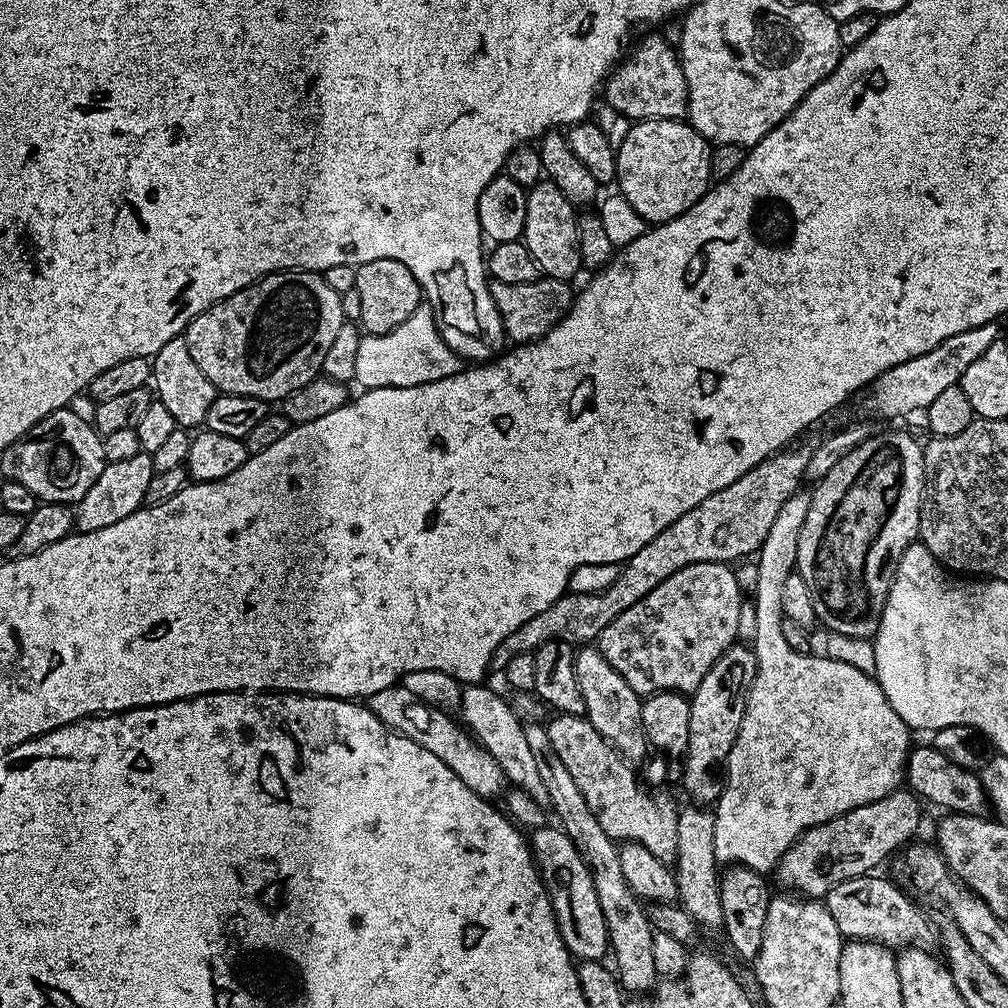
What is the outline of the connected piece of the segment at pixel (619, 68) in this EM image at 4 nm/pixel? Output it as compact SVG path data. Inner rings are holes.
M648 36L632 53L625 55L612 69L602 88L602 96L608 99L612 112L626 116L632 122L642 120L684 120L688 115L688 87L686 74L680 65L677 49L672 48L660 36Z

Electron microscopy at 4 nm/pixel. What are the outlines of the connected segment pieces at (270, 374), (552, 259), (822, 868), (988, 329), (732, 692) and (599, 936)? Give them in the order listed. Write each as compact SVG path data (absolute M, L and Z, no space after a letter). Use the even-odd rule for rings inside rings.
M269 272L230 298L220 300L206 311L198 313L182 335L202 374L206 374L206 378L210 378L210 382L214 382L221 393L279 402L321 375L322 358L326 358L326 350L330 350L338 330L342 330L346 322L340 298L337 292L326 286L323 275L315 272Z
M547 178L540 179L534 187L527 189L527 194L524 245L530 254L534 254L534 262L538 262L543 275L555 280L575 281L575 276L582 272L576 233L577 209L568 201L566 194L562 194L562 190L558 190L558 186Z
M897 790L878 802L855 807L838 818L805 828L776 865L774 876L788 887L785 889L795 890L801 897L824 898L836 884L871 873L897 847L898 850L909 843L920 824L921 807L915 793Z
M993 322L962 330L962 334L946 338L946 342L938 342L934 350L926 350L926 354L918 354L918 358L910 358L886 370L867 389L865 410L872 416L881 416L884 420L896 420L899 416L910 415L911 412L923 413L930 406L930 402L938 398L938 394L943 394L948 387L959 384L967 368L1001 335L1000 326Z
M737 642L728 648L710 666L706 678L698 686L698 690L690 696L690 738L688 739L688 752L684 755L684 778L682 787L688 791L689 801L695 802L700 806L712 806L720 799L724 789L724 778L728 766L728 755L734 746L734 738L738 738L738 726L742 726L742 714L746 710L746 698L750 686L754 682L756 673L756 653L751 647Z
M560 826L552 827L531 829L530 847L540 879L552 903L560 937L566 950L577 961L604 960L610 952L608 927L598 902L598 890L594 890L592 872L564 829Z

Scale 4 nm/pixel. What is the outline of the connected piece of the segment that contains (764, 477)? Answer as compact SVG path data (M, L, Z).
M789 446L779 452L773 452L762 462L758 462L758 466L754 466L754 470L742 474L742 478L738 478L738 482L730 482L730 486L718 490L718 494L710 494L710 498L702 498L702 502L698 502L698 506L694 510L686 510L686 514L682 514L682 518L678 518L678 522L670 522L670 526L666 526L666 530L662 530L662 534L658 534L658 538L646 542L646 546L642 546L642 550L638 550L638 554L634 554L631 560L617 571L614 582L610 586L603 588L600 592L569 590L558 598L558 602L554 602L554 606L546 606L546 610L542 610L542 614L534 614L534 618L530 618L530 622L522 622L522 626L518 626L518 630L514 630L514 634L502 638L498 650L494 650L491 671L496 674L503 673L506 662L510 662L510 658L515 658L517 654L535 652L546 642L561 640L573 646L588 646L599 641L602 630L606 630L606 626L610 626L610 622L614 622L614 618L618 618L618 614L622 614L622 610L630 610L630 606L634 606L634 602L642 602L642 598L646 598L646 594L650 594L650 590L654 590L654 586L662 586L662 582L666 582L666 578L670 578L670 574L674 574L686 566L698 562L718 562L731 565L732 560L740 562L745 558L755 557L760 551L762 542L766 542L766 534L770 534L770 526L773 524L774 518L778 518L782 506L786 506L786 502L790 502L790 498L795 492L801 491L803 484L800 483L805 483L807 464L811 460L813 449L796 447Z

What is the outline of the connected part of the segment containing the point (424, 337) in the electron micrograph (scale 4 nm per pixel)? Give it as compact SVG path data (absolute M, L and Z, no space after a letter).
M421 306L390 334L381 336L361 335L358 346L358 362L355 383L361 389L405 388L422 386L426 382L438 382L438 378L450 378L461 371L462 358L442 338L441 327L431 307Z

